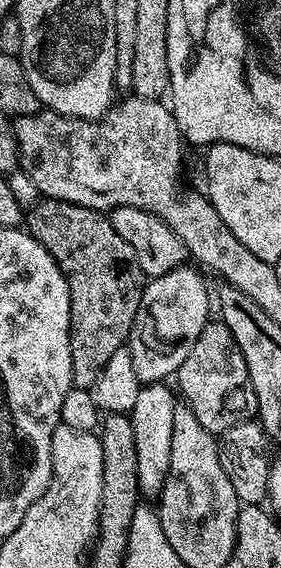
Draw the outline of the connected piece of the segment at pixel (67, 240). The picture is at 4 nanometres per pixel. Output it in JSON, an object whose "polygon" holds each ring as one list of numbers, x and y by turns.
{"polygon":[[43,198,29,208,25,226,56,261,68,281,70,344,75,388,93,388,108,357,127,346,144,286,144,276,132,245,112,229,109,218,75,203]]}

